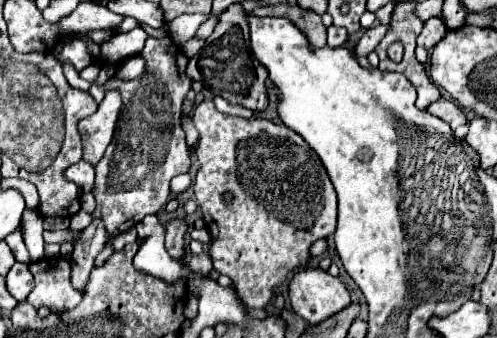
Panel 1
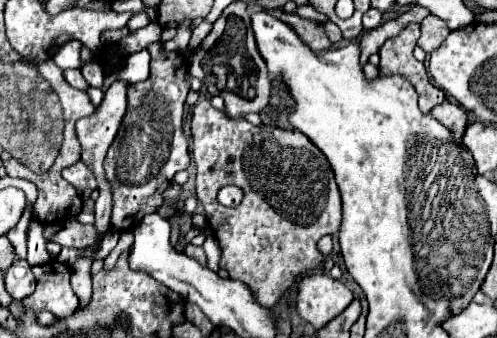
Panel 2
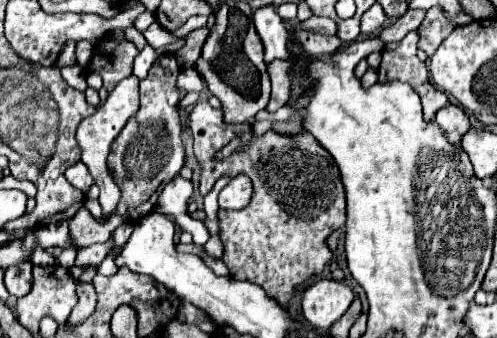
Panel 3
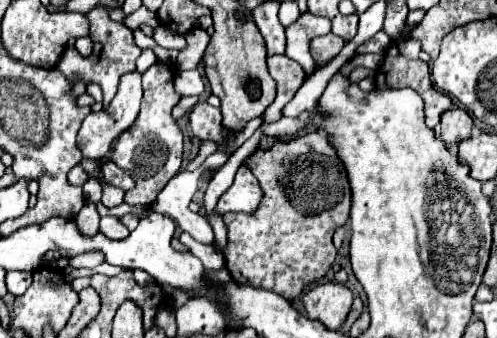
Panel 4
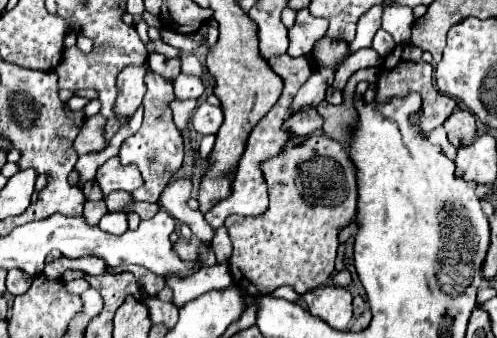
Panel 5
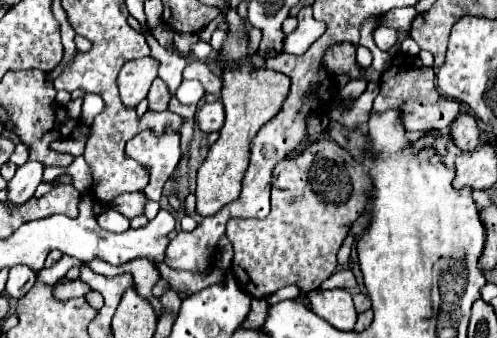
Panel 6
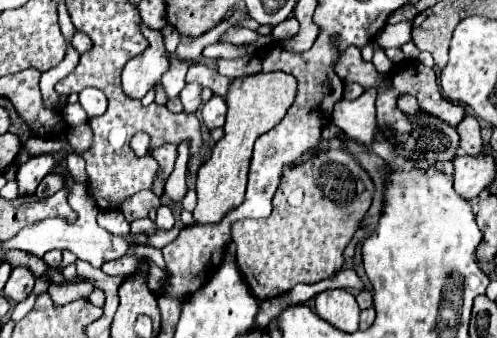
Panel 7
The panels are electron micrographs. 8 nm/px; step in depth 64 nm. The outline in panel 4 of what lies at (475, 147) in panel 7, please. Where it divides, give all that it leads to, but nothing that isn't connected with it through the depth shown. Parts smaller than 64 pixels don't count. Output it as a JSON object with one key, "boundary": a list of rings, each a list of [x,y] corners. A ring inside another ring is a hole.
{"boundary":[[[452,108],[450,112],[444,112],[442,116],[442,138],[446,144],[458,144],[466,140],[472,134],[472,118],[466,110],[462,108]]]}

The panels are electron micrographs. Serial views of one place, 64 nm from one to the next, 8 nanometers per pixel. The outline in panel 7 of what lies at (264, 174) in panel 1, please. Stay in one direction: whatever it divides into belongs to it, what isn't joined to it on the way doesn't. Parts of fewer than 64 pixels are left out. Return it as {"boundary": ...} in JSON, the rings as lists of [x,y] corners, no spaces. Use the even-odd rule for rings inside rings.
{"boundary":[[[212,94],[212,98],[208,102],[204,102],[202,106],[202,122],[212,130],[216,126],[222,126],[226,120],[226,112],[228,112],[228,104],[222,96]],[[332,146],[308,160],[292,164],[272,200],[274,210],[264,220],[240,220],[232,226],[238,246],[238,268],[258,300],[290,292],[298,282],[314,284],[336,276],[344,266],[344,248],[360,228],[374,196],[374,182],[356,158]]]}

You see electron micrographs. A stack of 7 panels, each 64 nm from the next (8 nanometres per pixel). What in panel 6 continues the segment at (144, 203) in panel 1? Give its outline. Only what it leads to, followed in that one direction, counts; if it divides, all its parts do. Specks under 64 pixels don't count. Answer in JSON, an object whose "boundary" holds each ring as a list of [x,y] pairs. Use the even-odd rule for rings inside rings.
{"boundary":[[[156,78],[150,92],[148,92],[148,102],[150,102],[150,110],[166,110],[168,108],[168,100],[170,100],[170,92],[166,88],[166,84]],[[144,130],[136,134],[126,144],[126,154],[140,164],[144,164],[150,172],[150,184],[142,192],[150,200],[160,200],[162,188],[172,176],[182,152],[180,152],[180,136],[176,132],[168,132],[168,136],[154,136],[152,132]]]}

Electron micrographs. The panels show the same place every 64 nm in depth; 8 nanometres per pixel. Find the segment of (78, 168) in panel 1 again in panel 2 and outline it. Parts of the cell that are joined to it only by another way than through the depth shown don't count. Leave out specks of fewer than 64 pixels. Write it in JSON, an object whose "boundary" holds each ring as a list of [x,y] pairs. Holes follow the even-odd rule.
{"boundary":[[[82,160],[72,164],[72,166],[68,166],[68,168],[64,168],[62,176],[78,190],[78,194],[82,198],[88,198],[92,194],[92,190],[96,188],[96,180],[94,180],[90,168],[82,164]]]}

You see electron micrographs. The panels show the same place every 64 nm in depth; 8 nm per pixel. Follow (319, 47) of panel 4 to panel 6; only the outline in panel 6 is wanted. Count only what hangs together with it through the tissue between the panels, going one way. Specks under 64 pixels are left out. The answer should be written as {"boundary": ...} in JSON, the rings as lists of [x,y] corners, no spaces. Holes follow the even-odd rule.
{"boundary":[[[348,42],[338,44],[336,48],[330,48],[328,56],[324,58],[324,64],[326,64],[328,72],[334,76],[348,74],[352,80],[356,80],[356,78],[366,80],[364,68],[358,66],[358,62],[356,62],[356,46],[348,44]]]}

